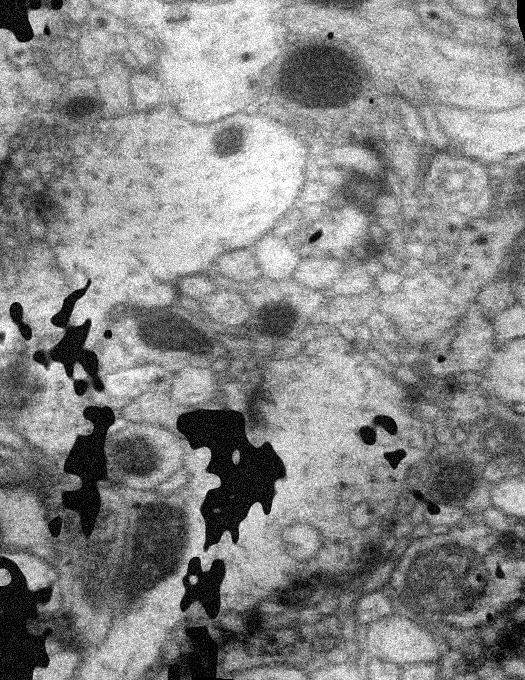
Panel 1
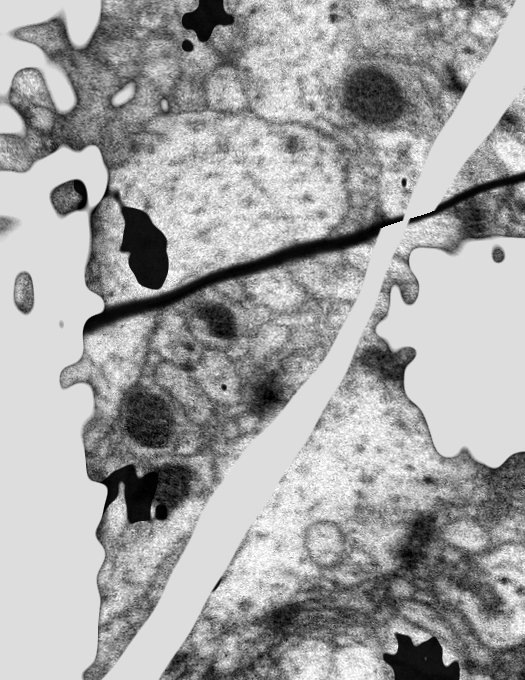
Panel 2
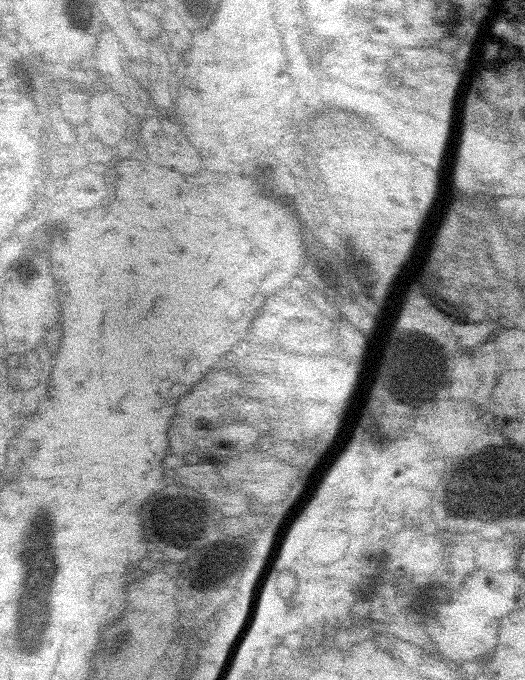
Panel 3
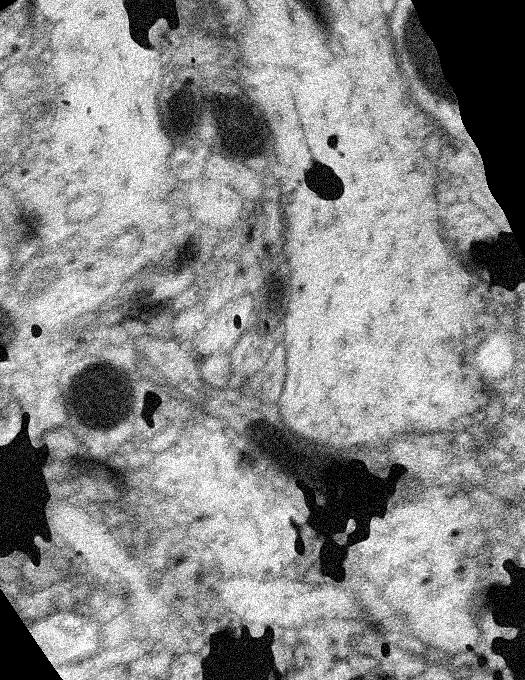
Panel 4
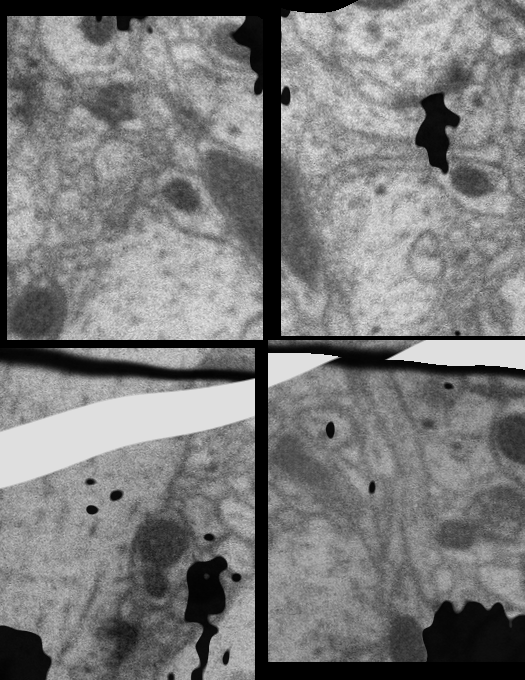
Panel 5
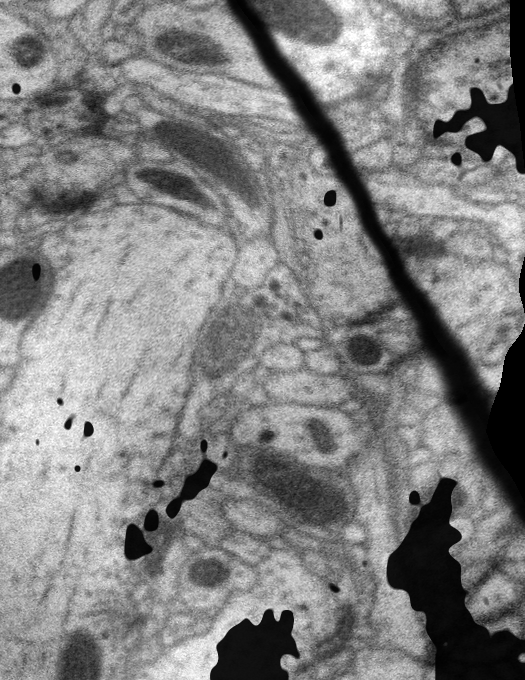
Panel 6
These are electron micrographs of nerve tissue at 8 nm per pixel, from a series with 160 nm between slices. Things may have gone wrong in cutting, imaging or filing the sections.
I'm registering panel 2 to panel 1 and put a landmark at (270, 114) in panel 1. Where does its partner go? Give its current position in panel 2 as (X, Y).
(337, 125)

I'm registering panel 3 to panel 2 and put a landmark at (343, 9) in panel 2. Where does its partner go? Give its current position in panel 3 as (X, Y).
(288, 51)

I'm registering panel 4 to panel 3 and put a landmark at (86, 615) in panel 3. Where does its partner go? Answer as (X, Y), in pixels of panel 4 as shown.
(258, 2)

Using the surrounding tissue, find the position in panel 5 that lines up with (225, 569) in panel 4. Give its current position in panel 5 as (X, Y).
(440, 199)

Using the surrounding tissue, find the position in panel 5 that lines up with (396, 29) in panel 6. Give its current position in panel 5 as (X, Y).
(500, 28)

